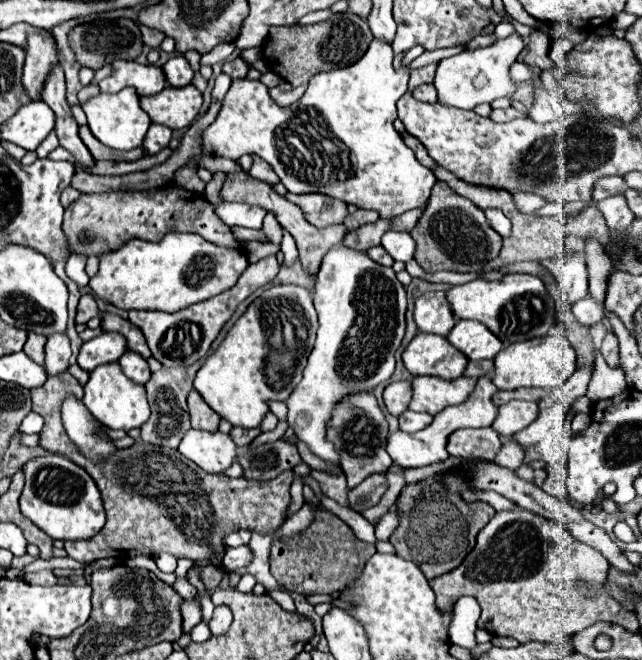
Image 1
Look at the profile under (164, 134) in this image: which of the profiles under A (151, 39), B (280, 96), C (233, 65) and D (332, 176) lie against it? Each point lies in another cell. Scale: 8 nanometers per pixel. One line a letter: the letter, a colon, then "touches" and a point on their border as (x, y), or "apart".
A: apart
B: apart
C: apart
D: apart

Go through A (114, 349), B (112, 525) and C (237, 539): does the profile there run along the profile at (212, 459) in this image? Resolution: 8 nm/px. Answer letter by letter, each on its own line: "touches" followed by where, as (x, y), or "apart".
A: apart
B: touches (197, 463)
C: apart

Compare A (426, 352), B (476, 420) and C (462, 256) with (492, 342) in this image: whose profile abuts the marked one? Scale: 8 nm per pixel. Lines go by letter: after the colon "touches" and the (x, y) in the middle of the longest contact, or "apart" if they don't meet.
A: touches (457, 349)
B: apart
C: apart

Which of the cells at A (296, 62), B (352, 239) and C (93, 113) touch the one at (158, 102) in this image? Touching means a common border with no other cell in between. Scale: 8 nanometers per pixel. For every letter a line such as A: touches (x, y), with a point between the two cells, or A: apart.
A: apart
B: apart
C: touches (144, 111)

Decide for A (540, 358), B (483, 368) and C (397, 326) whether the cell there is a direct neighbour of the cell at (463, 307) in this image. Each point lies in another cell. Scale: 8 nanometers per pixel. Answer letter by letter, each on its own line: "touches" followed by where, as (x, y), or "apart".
A: touches (529, 339)
B: apart
C: apart

